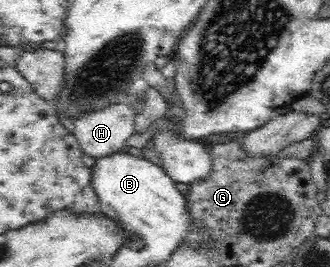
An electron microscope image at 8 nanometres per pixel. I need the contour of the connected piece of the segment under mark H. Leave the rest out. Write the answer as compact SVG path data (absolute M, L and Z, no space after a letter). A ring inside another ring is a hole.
M120 101L117 104L92 110L77 117L73 121L74 130L72 132L80 146L82 146L83 153L97 160L98 158L120 152L123 149L127 143L126 139L136 132L134 129L135 117L135 109L131 107L131 103Z

